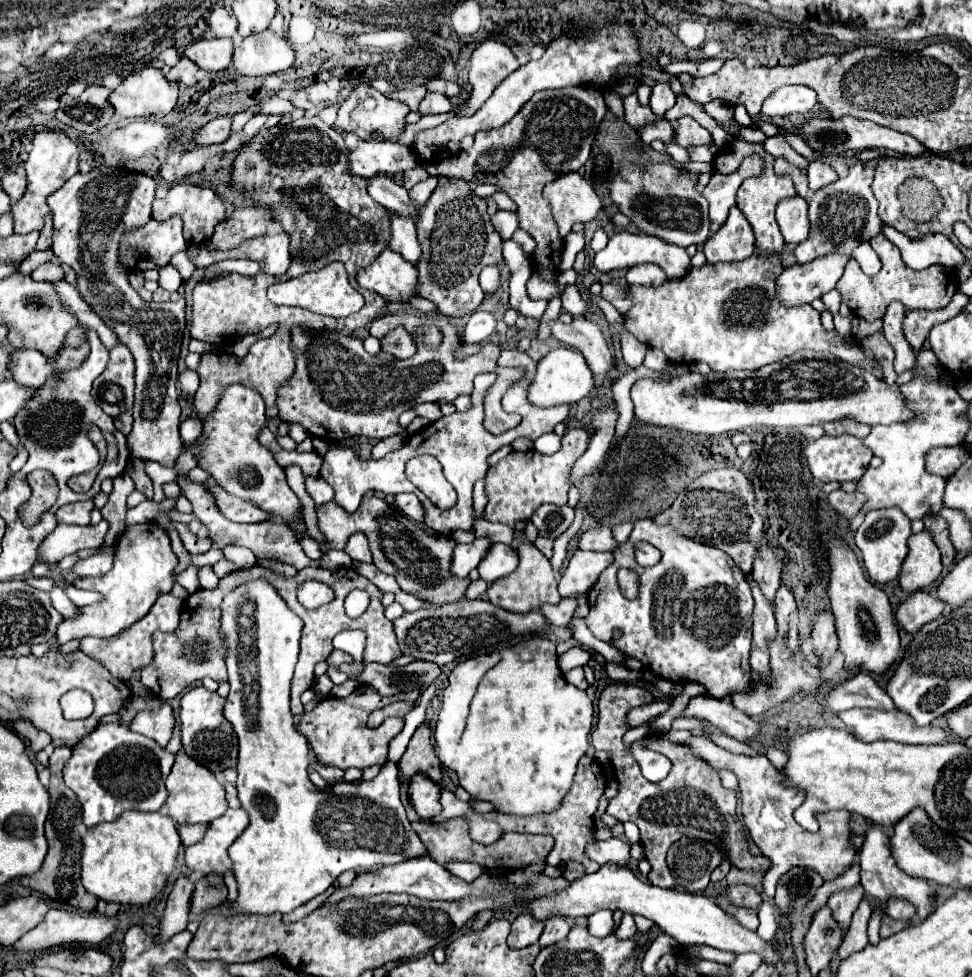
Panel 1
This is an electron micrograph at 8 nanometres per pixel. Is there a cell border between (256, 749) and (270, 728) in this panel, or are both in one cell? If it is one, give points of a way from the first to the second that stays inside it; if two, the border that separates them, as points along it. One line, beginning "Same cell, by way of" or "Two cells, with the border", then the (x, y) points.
Same cell, by way of (261, 752)

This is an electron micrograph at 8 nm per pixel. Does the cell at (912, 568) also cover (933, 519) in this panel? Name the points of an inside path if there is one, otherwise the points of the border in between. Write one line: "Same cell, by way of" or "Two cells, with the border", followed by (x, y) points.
Two cells, with the border (925, 529), (929, 530), (932, 533), (935, 545), (938, 545), (938, 548), (940, 549), (944, 572)

